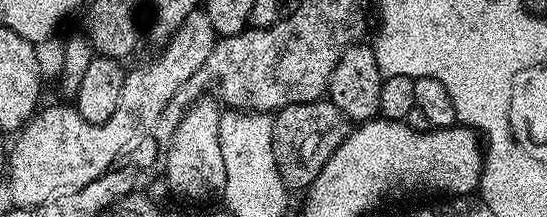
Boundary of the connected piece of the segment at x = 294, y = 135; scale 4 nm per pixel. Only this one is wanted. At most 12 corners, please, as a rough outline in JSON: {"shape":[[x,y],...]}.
{"shape":[[328,99],[276,110],[273,154],[308,190],[351,122]]}

